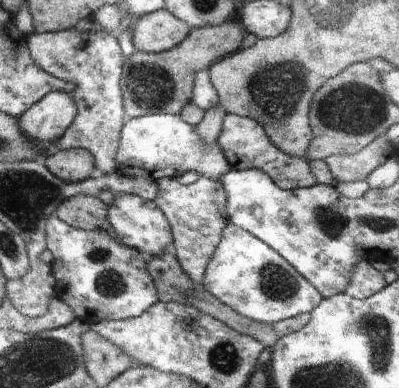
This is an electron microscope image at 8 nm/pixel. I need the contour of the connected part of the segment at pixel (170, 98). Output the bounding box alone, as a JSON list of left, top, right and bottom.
[119,16,246,119]

